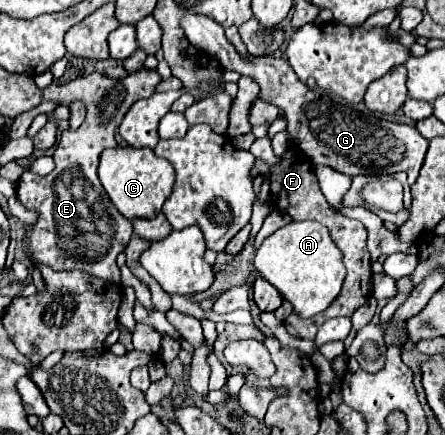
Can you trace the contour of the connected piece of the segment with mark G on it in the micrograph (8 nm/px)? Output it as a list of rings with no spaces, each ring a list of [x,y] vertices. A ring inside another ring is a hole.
[[[186,16],[182,18],[182,28],[192,46],[216,58],[224,70],[236,70],[242,76],[254,78],[260,86],[260,98],[278,106],[288,120],[288,132],[296,146],[308,156],[312,164],[326,164],[346,176],[366,174],[396,174],[406,172],[408,182],[414,184],[422,168],[428,140],[418,134],[414,126],[386,122],[378,118],[368,118],[358,110],[332,102],[326,92],[310,90],[304,82],[298,80],[294,70],[284,58],[276,56],[240,56],[232,42],[228,42],[224,28],[206,16]],[[300,142],[300,144],[298,144]]]

